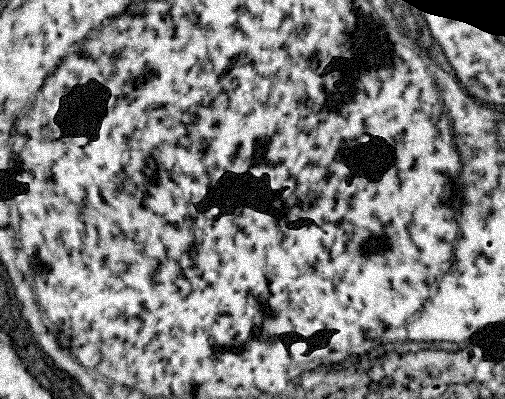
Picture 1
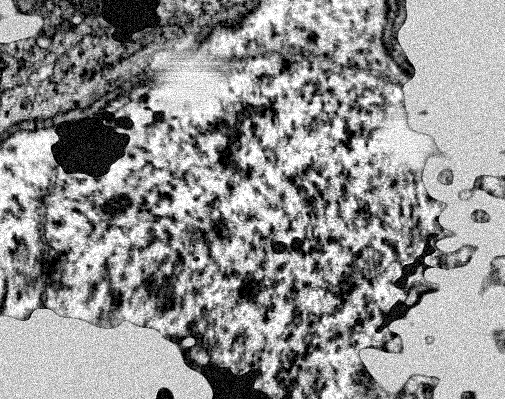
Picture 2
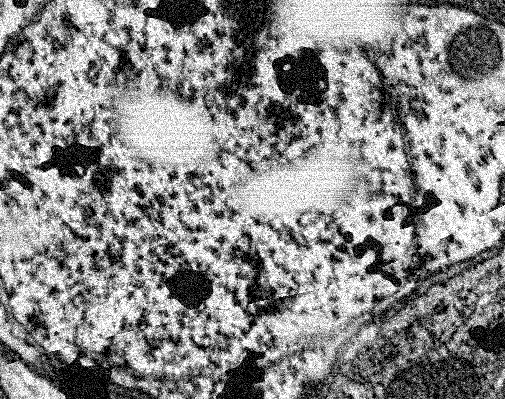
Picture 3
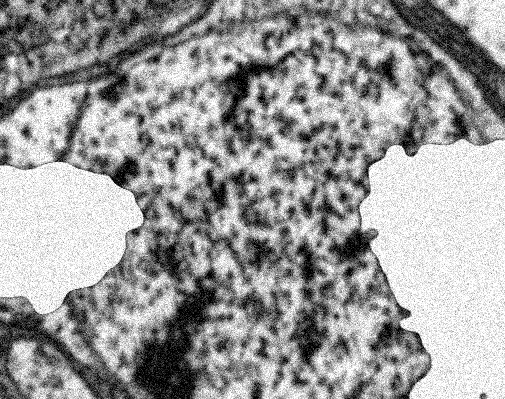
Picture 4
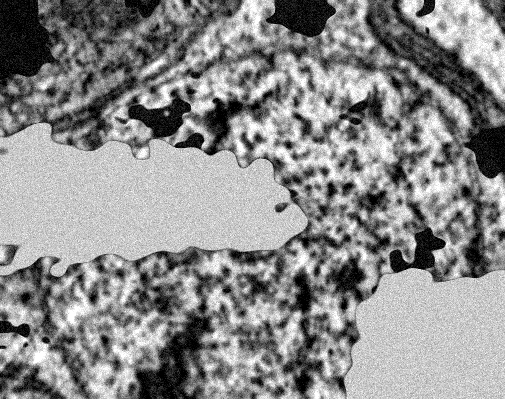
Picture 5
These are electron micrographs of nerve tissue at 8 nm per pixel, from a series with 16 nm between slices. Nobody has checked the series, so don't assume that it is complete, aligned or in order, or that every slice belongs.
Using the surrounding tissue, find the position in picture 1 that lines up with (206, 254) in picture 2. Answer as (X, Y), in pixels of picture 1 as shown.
(300, 180)

